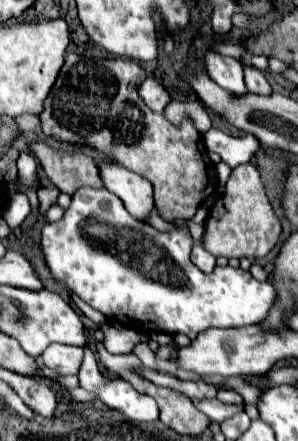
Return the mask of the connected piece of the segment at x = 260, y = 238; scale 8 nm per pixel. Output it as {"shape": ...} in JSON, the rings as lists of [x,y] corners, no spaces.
{"shape":[[[253,164],[237,166],[237,170],[233,170],[227,180],[227,192],[221,198],[219,208],[211,208],[211,214],[205,220],[203,246],[213,256],[263,258],[273,250],[273,246],[279,240],[279,234],[281,224],[265,196],[265,188],[259,178],[257,166]]]}

